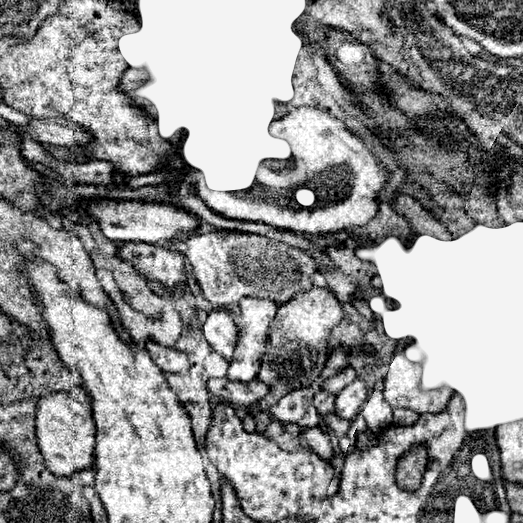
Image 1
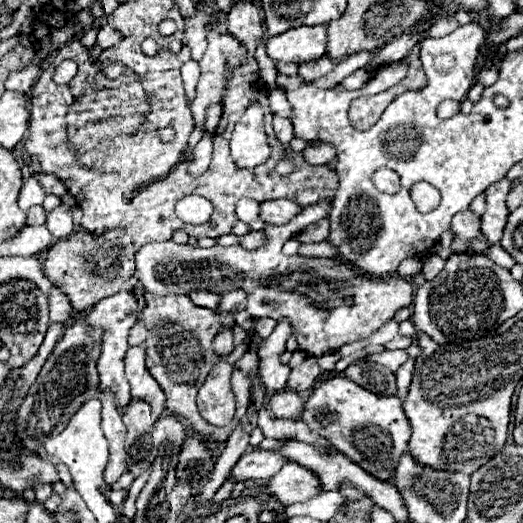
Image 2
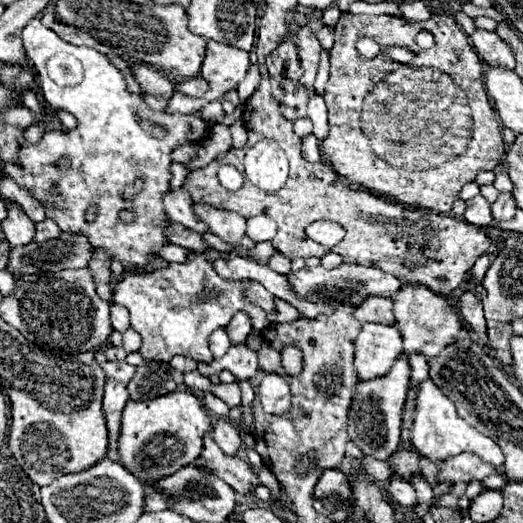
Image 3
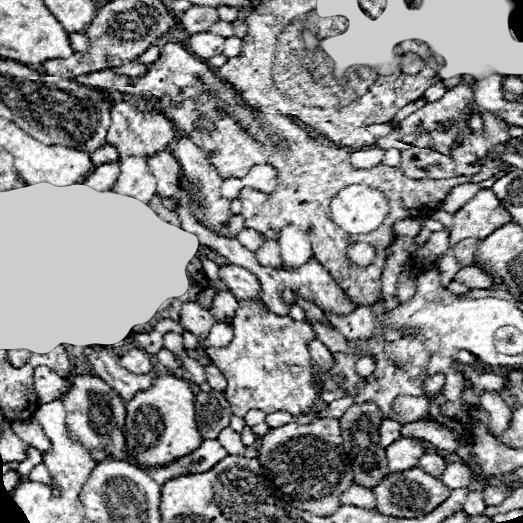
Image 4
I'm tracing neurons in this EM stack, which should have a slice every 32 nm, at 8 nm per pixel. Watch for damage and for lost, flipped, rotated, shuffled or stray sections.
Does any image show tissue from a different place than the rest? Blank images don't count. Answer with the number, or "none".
1

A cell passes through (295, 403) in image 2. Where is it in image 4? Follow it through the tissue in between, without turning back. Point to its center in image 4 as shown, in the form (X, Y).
(136, 361)

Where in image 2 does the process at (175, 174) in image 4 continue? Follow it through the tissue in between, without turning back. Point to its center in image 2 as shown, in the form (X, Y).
(139, 334)

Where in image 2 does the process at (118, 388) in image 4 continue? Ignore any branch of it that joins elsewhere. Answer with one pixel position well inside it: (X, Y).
(259, 464)

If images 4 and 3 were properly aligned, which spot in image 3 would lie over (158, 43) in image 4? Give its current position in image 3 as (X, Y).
(492, 251)

